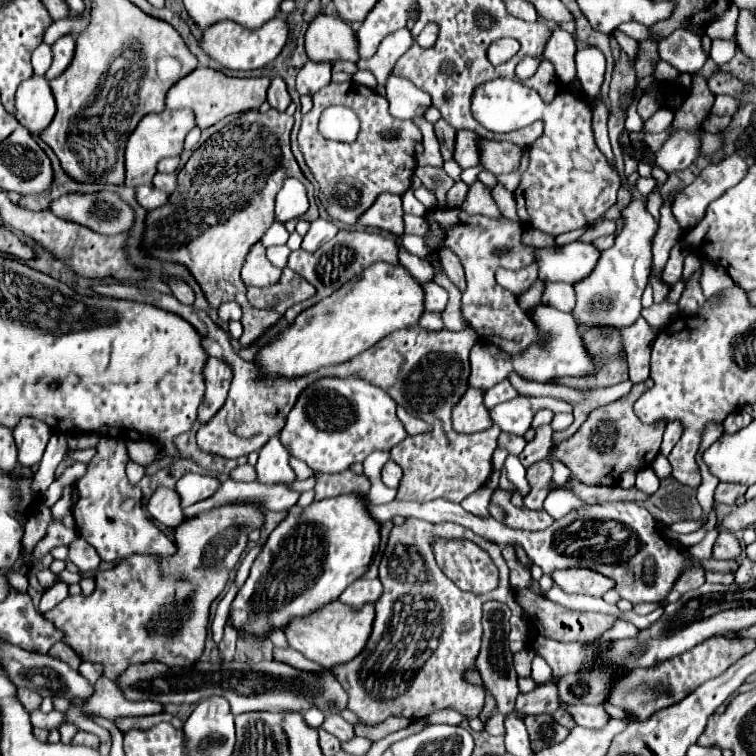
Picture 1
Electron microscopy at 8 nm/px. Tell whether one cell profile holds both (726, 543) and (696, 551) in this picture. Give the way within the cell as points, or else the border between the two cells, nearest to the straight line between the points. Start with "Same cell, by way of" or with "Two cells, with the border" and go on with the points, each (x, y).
Two cells, with the border (711, 558), (711, 552), (719, 532)

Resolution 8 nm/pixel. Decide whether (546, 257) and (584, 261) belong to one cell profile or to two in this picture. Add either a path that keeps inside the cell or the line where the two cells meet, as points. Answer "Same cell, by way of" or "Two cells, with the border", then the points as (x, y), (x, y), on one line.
Same cell, by way of (565, 262)

